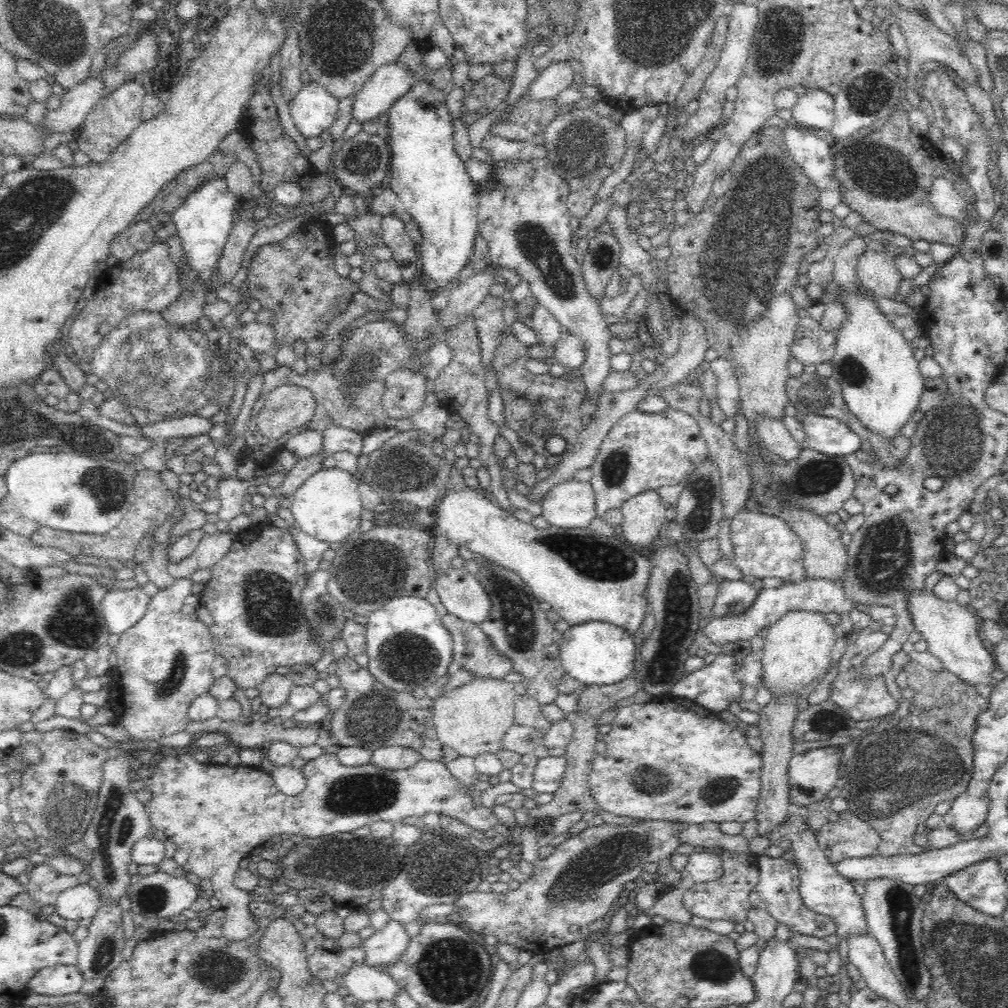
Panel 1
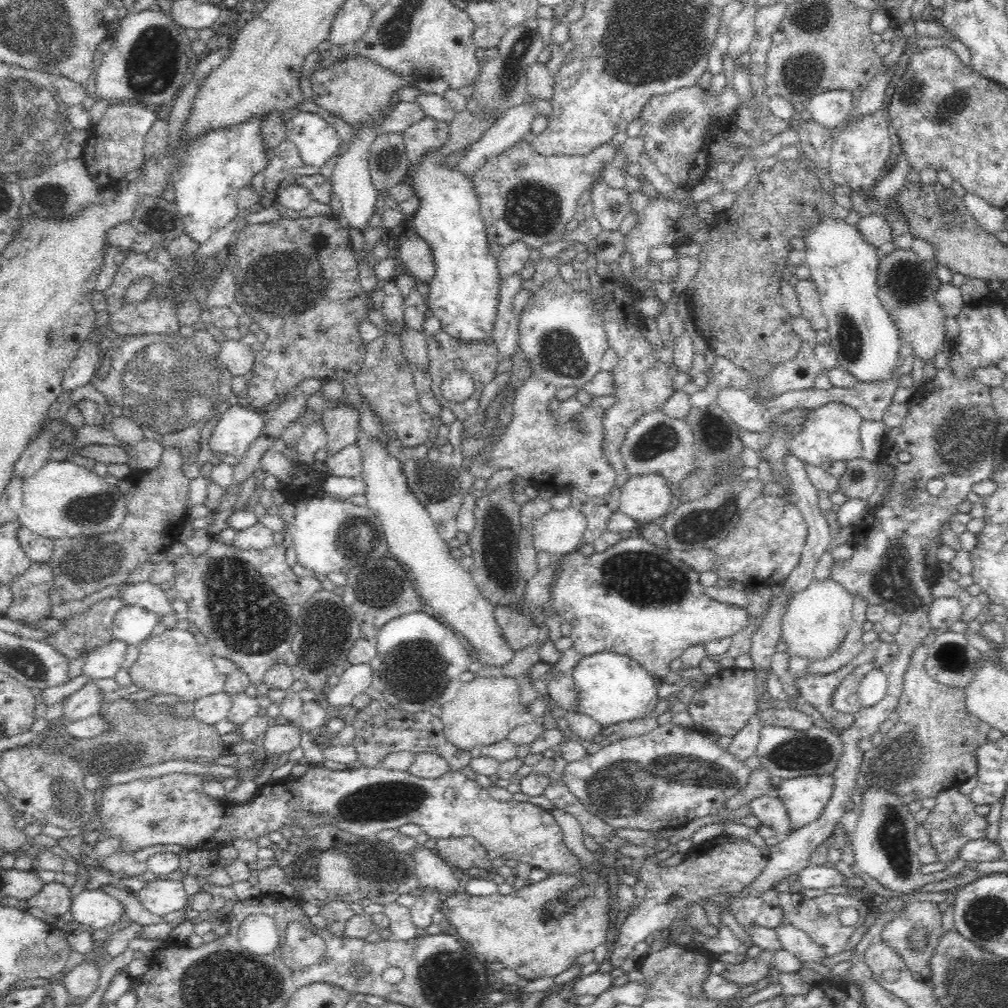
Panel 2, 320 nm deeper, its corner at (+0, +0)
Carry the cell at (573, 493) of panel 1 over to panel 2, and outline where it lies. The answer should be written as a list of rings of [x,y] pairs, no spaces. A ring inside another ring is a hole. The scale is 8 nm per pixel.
[[[570,506],[563,511],[548,511],[536,521],[533,530],[533,548],[554,560],[580,548],[586,529],[584,515]]]

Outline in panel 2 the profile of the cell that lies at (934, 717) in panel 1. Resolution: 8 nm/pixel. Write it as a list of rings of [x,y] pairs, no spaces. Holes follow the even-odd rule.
[[[920,640],[910,656],[908,670],[903,681],[903,690],[895,708],[896,723],[884,735],[884,744],[878,750],[863,754],[866,763],[866,778],[869,786],[883,786],[896,794],[914,792],[917,800],[935,797],[939,791],[960,787],[960,784],[972,778],[978,770],[977,753],[986,742],[991,729],[986,722],[974,716],[966,706],[965,688],[952,688],[932,679],[926,671],[928,645]]]

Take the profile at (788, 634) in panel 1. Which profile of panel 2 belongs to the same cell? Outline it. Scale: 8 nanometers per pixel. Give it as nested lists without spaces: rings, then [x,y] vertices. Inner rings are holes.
[[[832,576],[808,584],[807,588],[794,596],[781,620],[781,637],[786,641],[789,656],[798,654],[815,661],[832,654],[846,638],[852,623],[853,604],[857,599]]]

